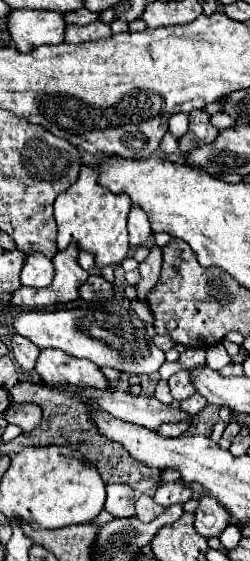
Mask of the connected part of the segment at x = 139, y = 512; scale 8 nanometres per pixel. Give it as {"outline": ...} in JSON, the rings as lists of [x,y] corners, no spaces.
{"outline":[[[140,495],[136,499],[136,517],[142,521],[142,523],[148,523],[152,521],[156,515],[160,515],[164,511],[162,505],[154,503],[154,499],[150,495]]]}

